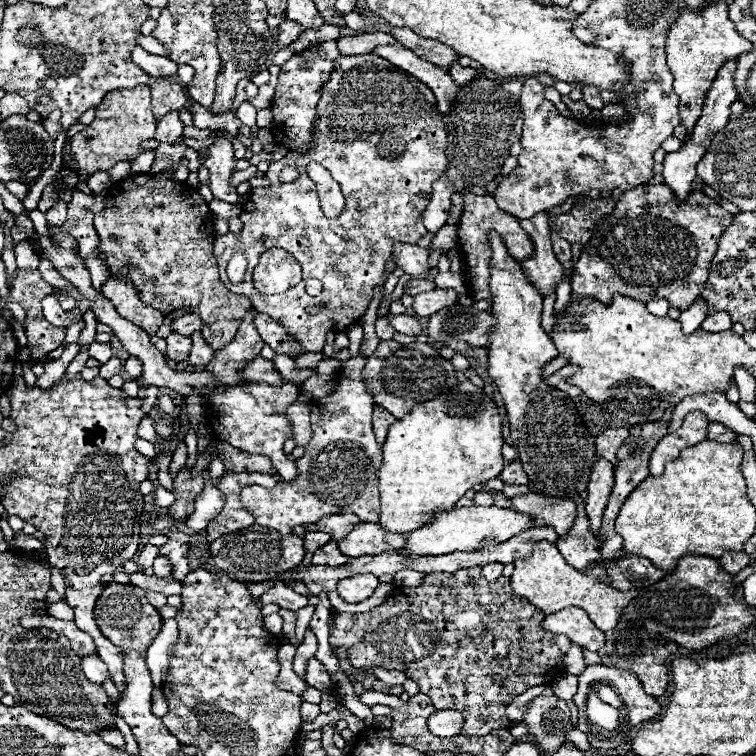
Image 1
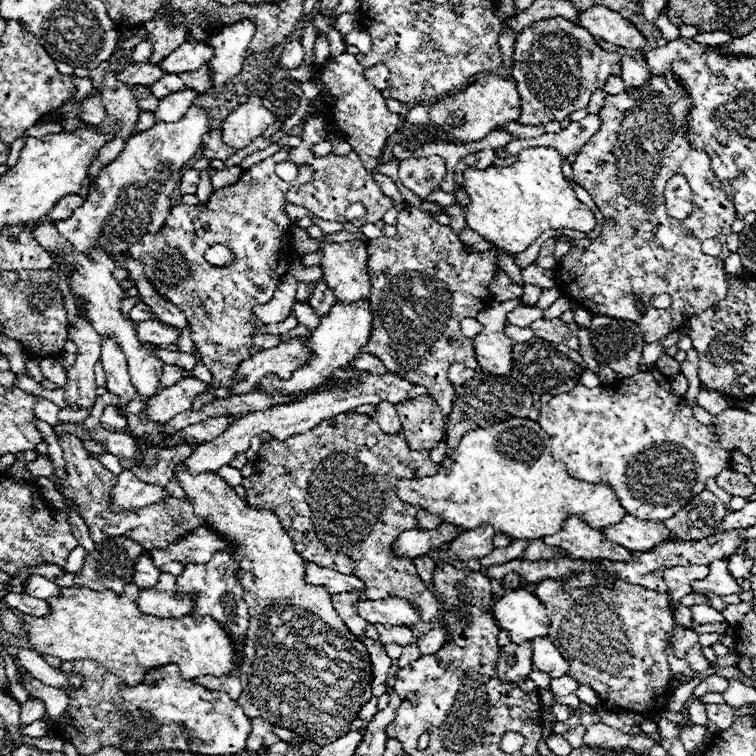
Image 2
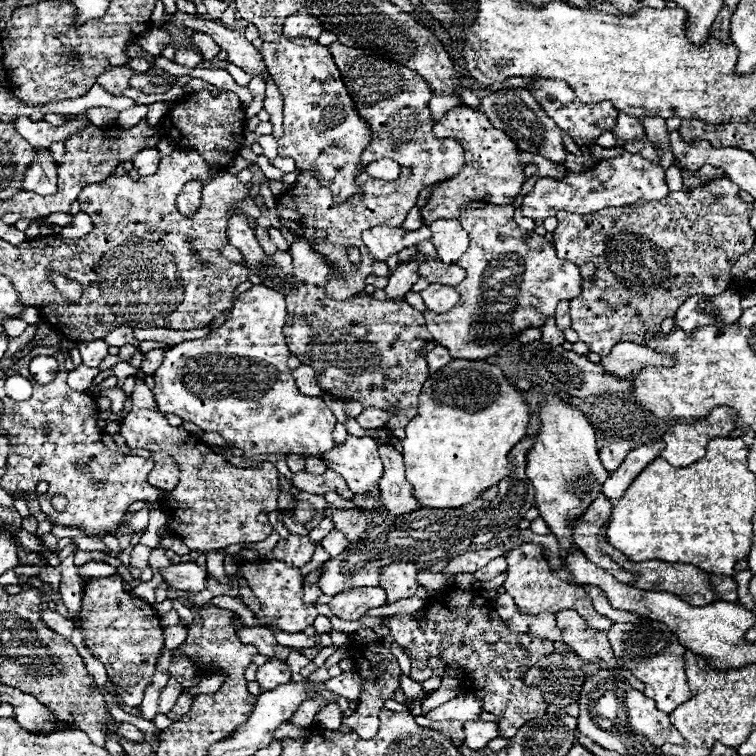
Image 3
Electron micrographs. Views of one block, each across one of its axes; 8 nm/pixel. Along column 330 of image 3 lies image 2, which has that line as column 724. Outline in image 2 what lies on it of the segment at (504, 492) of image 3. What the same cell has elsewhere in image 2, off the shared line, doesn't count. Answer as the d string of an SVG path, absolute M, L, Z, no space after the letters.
M714 560L708 568L710 568L710 576L706 576L706 580L696 580L692 584L694 592L698 592L698 594L700 592L718 592L720 596L742 592L740 584L728 572L728 560Z

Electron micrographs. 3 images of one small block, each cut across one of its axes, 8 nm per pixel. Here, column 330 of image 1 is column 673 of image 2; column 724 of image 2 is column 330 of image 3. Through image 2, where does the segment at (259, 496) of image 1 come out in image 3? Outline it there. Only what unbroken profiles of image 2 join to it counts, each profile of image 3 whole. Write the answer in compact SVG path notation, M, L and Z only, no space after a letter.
M348 436L348 440L340 446L334 446L330 452L326 452L324 456L324 462L328 466L328 470L334 470L338 472L346 484L350 486L350 490L356 494L352 500L362 508L362 510L372 510L374 506L378 506L380 502L380 496L376 492L378 488L378 482L382 478L382 460L378 456L378 444L376 440L372 438L354 438L354 436Z

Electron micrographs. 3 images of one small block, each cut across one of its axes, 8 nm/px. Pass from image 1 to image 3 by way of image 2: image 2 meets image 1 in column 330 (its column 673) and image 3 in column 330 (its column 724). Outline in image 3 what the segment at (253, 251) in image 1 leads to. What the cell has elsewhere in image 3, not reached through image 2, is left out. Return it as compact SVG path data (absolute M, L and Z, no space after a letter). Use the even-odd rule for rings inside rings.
M332 42L330 52L336 60L336 66L342 74L342 80L352 96L368 98L368 104L396 96L396 112L360 112L360 116L370 124L372 128L372 142L362 152L362 166L368 166L372 162L378 162L382 158L394 160L402 170L400 176L392 182L378 182L378 178L372 178L364 172L356 176L356 184L360 186L360 194L346 200L342 206L334 204L332 194L328 188L320 186L316 180L316 172L300 172L298 182L278 200L276 212L286 224L300 226L300 228L314 228L324 230L328 234L328 240L322 244L314 244L314 248L320 254L326 254L336 266L342 268L346 274L344 280L330 274L328 282L328 294L334 300L346 300L350 296L356 296L366 286L366 276L372 274L372 258L366 258L366 250L362 244L362 232L366 228L372 228L376 224L388 224L388 226L400 226L406 218L406 214L416 206L418 192L426 186L432 186L440 180L448 180L454 174L462 170L464 162L464 150L456 140L438 140L432 134L432 116L430 116L430 100L432 92L428 84L418 76L418 72L412 72L410 68L400 66L398 62L384 60L368 50L356 50L348 48L340 42ZM354 246L360 250L362 260L358 266L354 266L348 260L346 248Z

